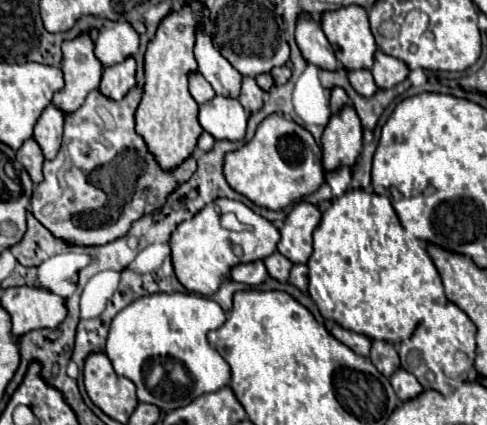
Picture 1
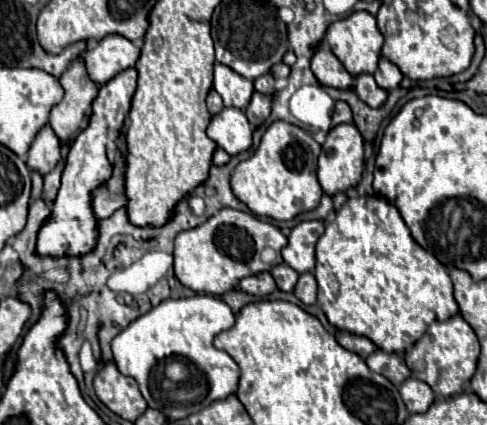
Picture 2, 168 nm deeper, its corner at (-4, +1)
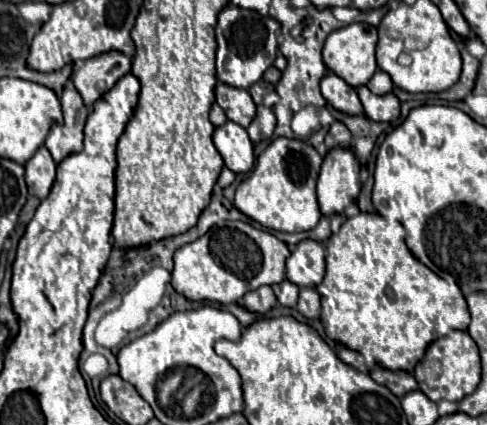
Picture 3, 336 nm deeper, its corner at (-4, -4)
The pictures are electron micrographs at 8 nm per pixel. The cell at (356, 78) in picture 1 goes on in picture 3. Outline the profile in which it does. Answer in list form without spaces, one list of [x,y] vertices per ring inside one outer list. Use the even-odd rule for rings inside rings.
[[[360,86],[358,96],[364,106],[364,114],[374,122],[392,122],[400,116],[400,100],[396,98],[394,92],[376,96],[366,86]]]

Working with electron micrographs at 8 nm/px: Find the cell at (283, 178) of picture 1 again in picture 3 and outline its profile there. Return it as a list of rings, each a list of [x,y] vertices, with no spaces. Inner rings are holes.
[[[276,138],[260,156],[252,174],[236,188],[234,206],[260,226],[278,232],[306,232],[320,220],[316,180],[322,156],[314,146],[296,138]]]

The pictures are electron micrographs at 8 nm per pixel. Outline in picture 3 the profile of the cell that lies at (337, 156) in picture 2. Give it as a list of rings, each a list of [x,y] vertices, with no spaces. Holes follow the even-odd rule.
[[[334,148],[326,154],[318,176],[318,206],[324,216],[344,214],[360,194],[358,160],[350,150]]]

